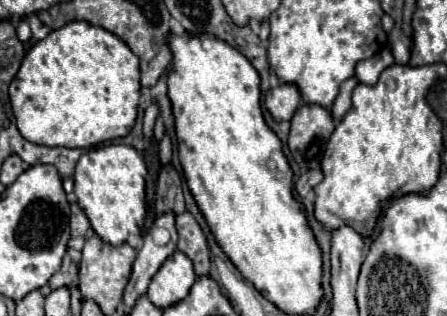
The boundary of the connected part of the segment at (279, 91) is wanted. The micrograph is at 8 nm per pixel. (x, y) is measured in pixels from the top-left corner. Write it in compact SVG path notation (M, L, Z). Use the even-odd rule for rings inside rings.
M279 84L277 88L271 88L265 96L265 106L277 122L289 120L299 104L301 104L301 96L297 86L293 84Z

